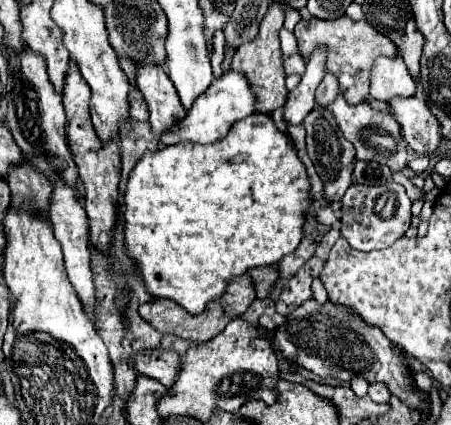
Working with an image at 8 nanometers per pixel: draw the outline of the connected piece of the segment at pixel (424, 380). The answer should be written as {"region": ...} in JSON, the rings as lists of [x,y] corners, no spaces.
{"region":[[[418,371],[412,375],[412,381],[414,381],[414,387],[422,393],[430,393],[430,387],[432,387],[432,379],[426,371]]]}

